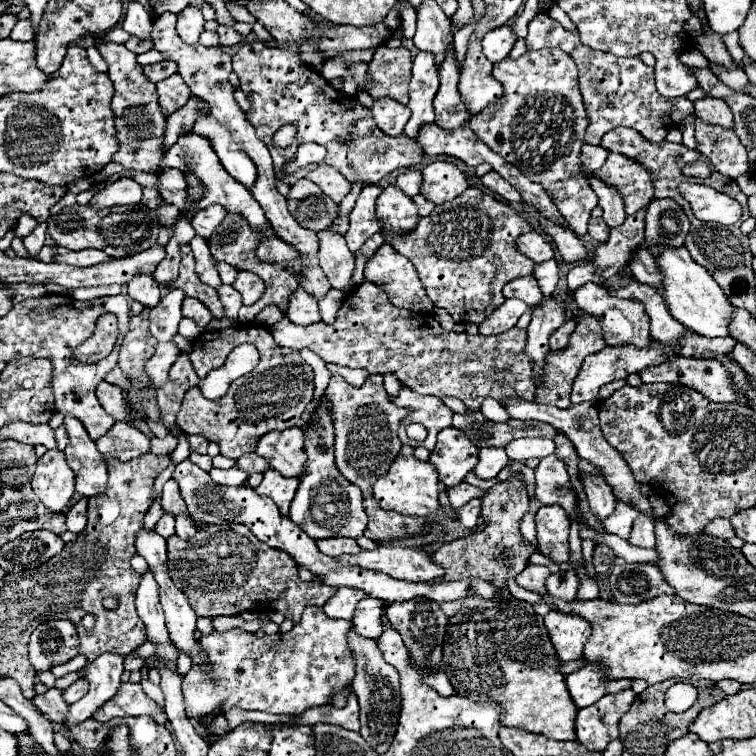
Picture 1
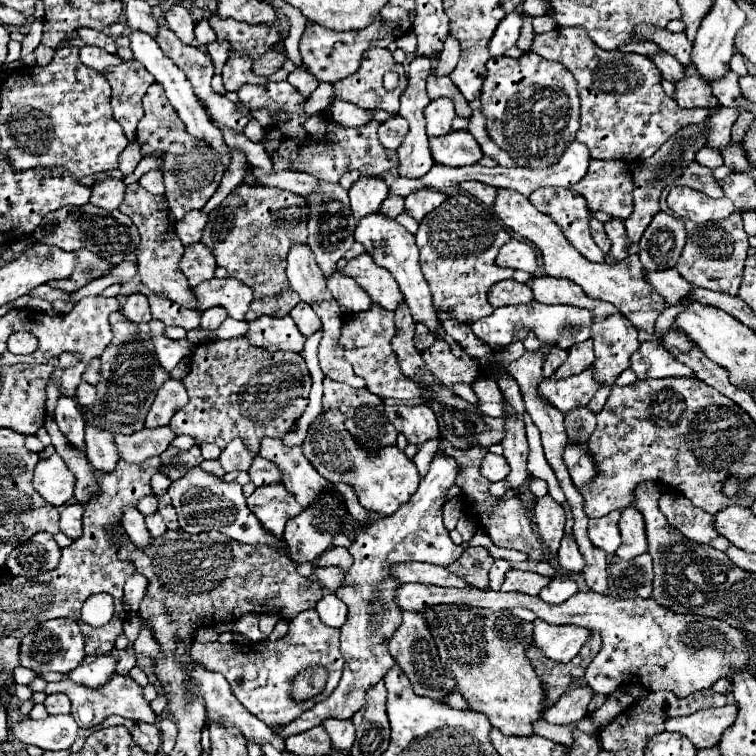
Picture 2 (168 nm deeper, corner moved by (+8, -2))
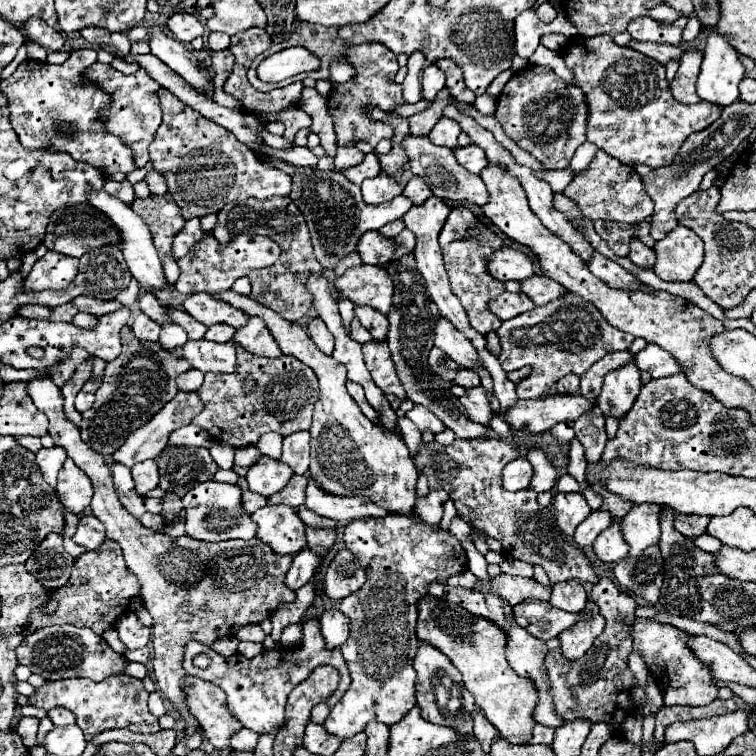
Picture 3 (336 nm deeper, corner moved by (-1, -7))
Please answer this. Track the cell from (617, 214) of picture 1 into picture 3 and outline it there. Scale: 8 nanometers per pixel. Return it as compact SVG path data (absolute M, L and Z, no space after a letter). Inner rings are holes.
M635 239L635 243L631 243L631 253L629 253L629 259L637 265L637 267L643 267L643 269L651 269L655 265L655 251L645 247L639 239Z

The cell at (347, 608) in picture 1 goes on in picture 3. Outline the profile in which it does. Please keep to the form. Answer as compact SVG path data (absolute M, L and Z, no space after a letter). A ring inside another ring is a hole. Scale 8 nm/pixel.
M337 607L323 611L323 615L319 617L319 627L327 649L341 647L349 637L349 619Z

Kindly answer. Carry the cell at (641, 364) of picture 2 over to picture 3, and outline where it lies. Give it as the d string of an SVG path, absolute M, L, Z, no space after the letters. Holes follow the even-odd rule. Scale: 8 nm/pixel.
M647 345L643 351L639 351L635 355L635 365L641 371L651 373L653 379L671 377L671 375L683 371L679 367L679 363L675 363L675 359L665 349L659 349L657 345Z

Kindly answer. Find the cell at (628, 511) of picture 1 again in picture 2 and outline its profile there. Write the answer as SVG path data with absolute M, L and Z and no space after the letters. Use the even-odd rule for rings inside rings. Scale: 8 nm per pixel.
M614 510L602 518L594 518L588 524L588 536L594 542L594 546L602 548L606 554L614 554L616 548L620 546L620 530L618 530L618 520L620 520L622 510Z

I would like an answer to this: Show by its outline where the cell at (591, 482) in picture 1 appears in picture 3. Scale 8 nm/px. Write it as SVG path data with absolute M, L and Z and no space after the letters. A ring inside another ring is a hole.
M593 405L593 409L585 411L577 421L575 421L575 435L585 447L585 459L589 463L597 463L603 455L605 443L607 443L607 433L605 433L605 415Z

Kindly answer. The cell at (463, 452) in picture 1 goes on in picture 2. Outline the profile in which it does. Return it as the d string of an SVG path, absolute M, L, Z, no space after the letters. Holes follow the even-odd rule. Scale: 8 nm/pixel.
M438 450L430 462L428 474L420 480L420 486L410 506L402 506L398 514L378 518L370 522L366 528L358 530L350 546L354 564L348 570L346 586L336 592L336 596L342 598L348 606L348 620L340 628L340 652L346 660L344 674L336 690L326 700L302 712L294 722L272 728L276 736L288 738L290 734L300 734L304 730L310 730L312 726L318 726L326 718L352 718L364 706L366 686L376 684L380 678L384 678L386 670L394 666L396 660L386 650L386 638L390 638L390 634L396 630L398 614L402 610L394 606L394 590L398 588L400 582L388 572L388 566L396 562L410 562L410 560L448 566L458 560L464 548L450 540L448 530L442 524L442 506L456 478L458 478L456 460L444 454L442 450Z

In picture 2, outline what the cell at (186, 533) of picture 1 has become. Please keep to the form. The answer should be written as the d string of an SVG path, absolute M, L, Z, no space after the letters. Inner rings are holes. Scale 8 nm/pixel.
M168 494L158 498L158 512L162 514L168 530L180 530L180 524L178 524L178 518L176 518L176 510L170 504L170 496Z

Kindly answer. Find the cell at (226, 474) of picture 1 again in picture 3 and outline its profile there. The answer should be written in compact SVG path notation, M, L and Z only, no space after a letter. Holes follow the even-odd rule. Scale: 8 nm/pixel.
M261 457L261 461L257 461L249 467L245 479L247 479L251 491L255 491L263 497L271 497L273 493L281 491L293 475L295 473L287 463L281 463L271 457Z

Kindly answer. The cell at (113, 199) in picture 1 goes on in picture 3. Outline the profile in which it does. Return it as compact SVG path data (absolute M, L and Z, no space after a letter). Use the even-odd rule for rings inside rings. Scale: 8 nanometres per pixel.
M107 179L105 181L105 187L103 187L107 193L111 195L117 195L123 203L131 205L135 201L135 195L133 195L133 185L125 179L125 181L113 181L113 179Z

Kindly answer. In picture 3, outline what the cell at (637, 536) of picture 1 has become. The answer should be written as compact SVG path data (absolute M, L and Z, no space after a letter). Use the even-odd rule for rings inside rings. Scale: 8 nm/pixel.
M655 503L635 505L623 519L621 519L621 533L625 543L629 545L629 555L641 555L643 549L655 545L659 541L659 513L661 507Z

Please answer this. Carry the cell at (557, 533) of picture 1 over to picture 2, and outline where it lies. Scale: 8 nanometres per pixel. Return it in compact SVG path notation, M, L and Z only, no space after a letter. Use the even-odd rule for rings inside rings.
M552 496L538 498L536 508L534 508L534 520L536 520L536 532L542 544L550 554L558 552L560 540L564 536L564 508L552 500Z

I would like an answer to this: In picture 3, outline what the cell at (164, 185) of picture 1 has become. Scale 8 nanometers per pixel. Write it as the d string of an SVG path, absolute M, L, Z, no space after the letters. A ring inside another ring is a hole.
M151 169L151 171L145 175L145 181L147 181L147 185L149 185L149 191L151 191L151 193L155 193L155 195L163 195L163 193L167 193L165 179L163 179L163 175L161 175L159 171Z

